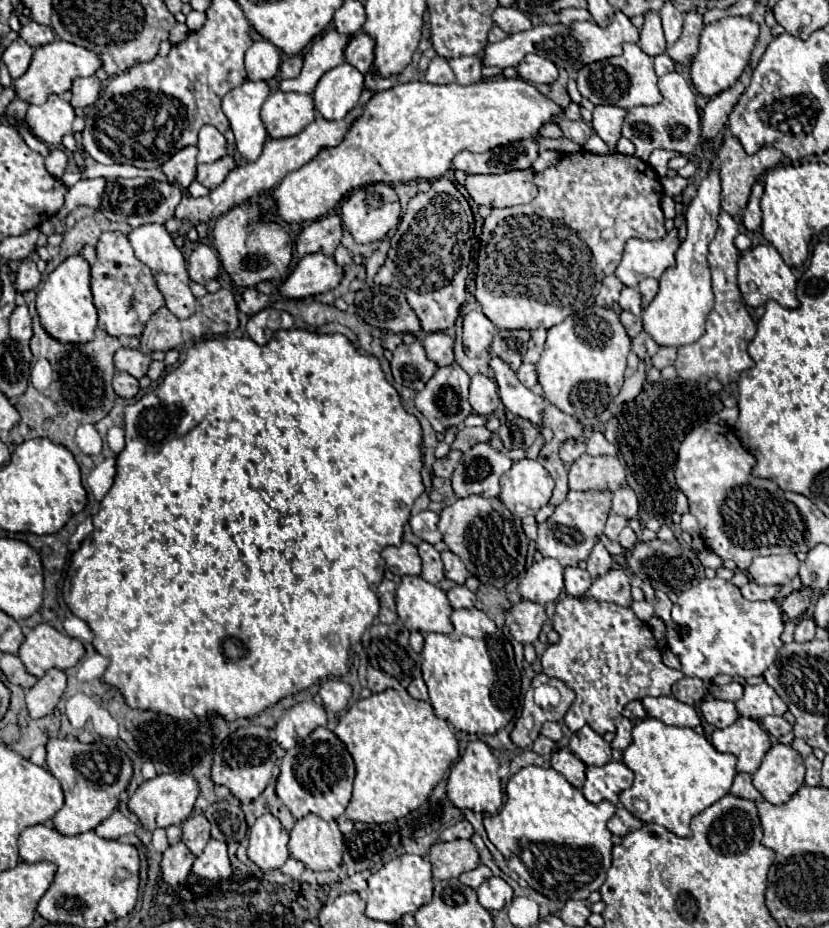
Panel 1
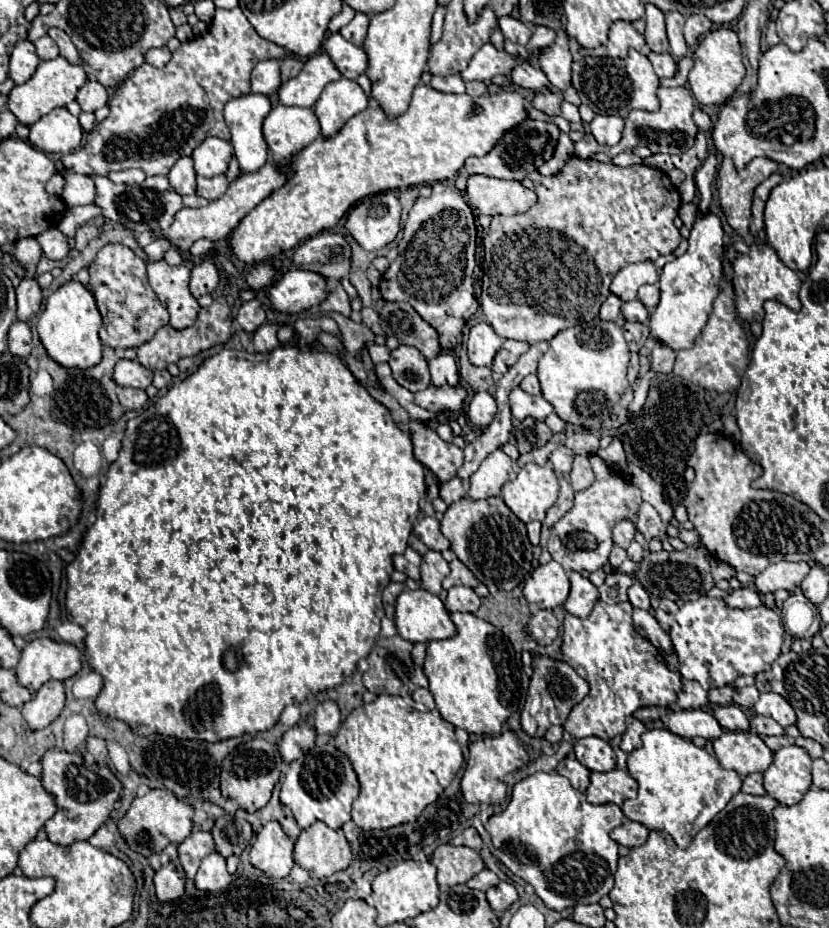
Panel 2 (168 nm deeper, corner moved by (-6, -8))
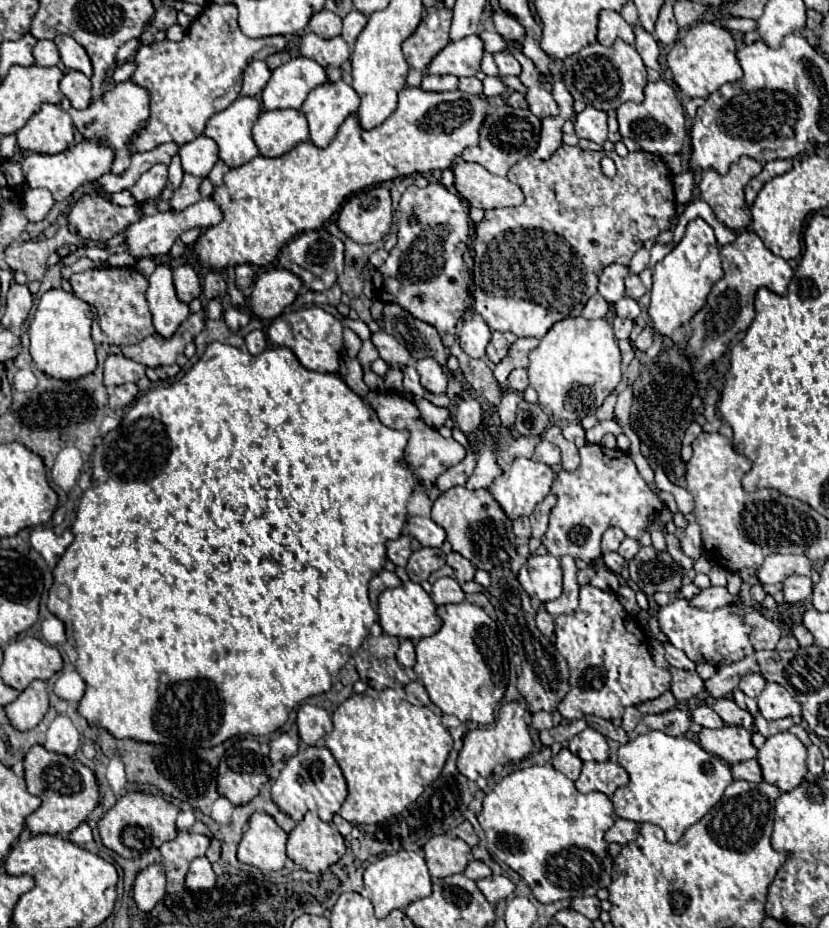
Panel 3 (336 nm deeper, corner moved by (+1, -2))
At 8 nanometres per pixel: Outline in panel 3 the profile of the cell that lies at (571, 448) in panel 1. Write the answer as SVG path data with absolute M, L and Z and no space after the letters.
M541 440L535 448L535 460L539 462L545 462L547 466L555 466L561 462L561 454L559 454L559 448L547 440Z

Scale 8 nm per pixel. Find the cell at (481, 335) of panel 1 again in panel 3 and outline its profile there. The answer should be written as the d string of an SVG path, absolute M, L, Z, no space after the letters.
M473 314L463 322L463 328L459 332L459 344L463 352L471 358L485 358L485 346L491 340L489 326L483 322L479 314Z

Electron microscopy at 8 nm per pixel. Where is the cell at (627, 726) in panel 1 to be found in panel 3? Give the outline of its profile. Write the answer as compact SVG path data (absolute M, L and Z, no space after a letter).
M629 706L629 708L623 712L623 724L621 724L621 728L623 728L627 734L631 734L633 728L641 722L641 718L643 718L643 714L641 714L635 706Z

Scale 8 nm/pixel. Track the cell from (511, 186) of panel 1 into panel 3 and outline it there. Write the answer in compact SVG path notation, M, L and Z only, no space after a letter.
M457 160L453 166L457 192L475 208L507 208L523 202L523 192L505 176L495 176L475 162Z

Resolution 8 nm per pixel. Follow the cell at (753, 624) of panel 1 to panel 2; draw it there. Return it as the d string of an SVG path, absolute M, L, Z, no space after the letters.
M700 596L696 602L686 602L674 616L670 640L680 660L680 674L696 680L702 688L726 686L738 676L754 676L770 668L780 656L784 626L776 610L766 606L734 610L726 608L720 598Z

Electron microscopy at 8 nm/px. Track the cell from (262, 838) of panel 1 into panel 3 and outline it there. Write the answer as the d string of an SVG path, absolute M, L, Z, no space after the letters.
M255 812L249 820L249 830L239 842L237 858L263 872L279 870L287 860L286 842L287 834L269 814Z

